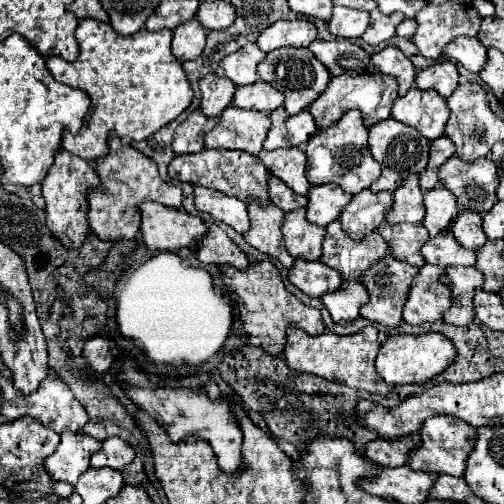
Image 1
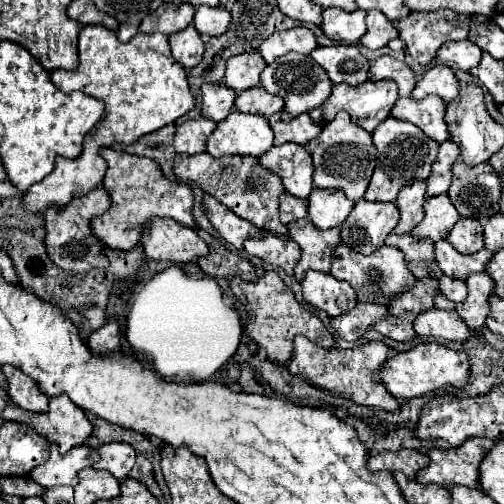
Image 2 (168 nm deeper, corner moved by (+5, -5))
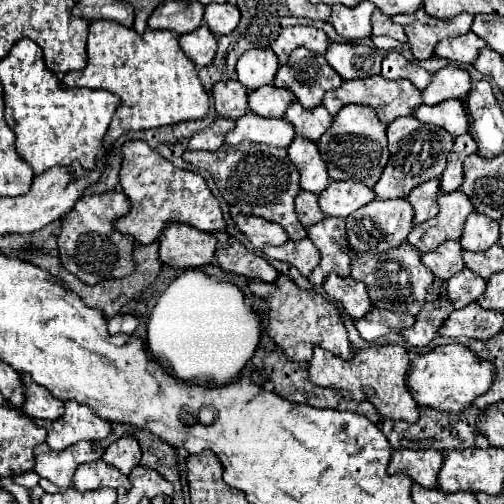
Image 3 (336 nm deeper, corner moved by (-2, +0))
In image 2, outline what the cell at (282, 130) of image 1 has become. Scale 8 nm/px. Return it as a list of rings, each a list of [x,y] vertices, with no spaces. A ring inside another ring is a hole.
[[[278,111],[268,121],[270,121],[270,127],[276,135],[276,145],[290,143],[290,141],[298,143],[298,145],[306,145],[322,131],[322,127],[316,125],[308,113],[298,115],[298,117],[290,117],[290,113],[286,113],[286,111]]]

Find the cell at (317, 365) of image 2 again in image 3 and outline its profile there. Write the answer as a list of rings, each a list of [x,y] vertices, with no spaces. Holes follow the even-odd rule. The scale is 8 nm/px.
[[[385,344],[385,346],[373,346],[373,348],[361,348],[353,354],[353,358],[343,360],[333,356],[331,352],[315,346],[313,358],[309,360],[309,380],[315,386],[333,388],[333,390],[345,390],[345,396],[351,400],[369,400],[383,416],[389,416],[393,420],[405,420],[405,422],[417,422],[417,402],[407,390],[405,374],[409,370],[409,354],[405,346],[399,344]]]

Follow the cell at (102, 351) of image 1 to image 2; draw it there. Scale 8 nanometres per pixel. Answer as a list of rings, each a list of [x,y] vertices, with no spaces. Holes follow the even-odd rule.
[[[108,321],[88,337],[92,353],[110,353],[120,347],[120,327],[116,321]]]

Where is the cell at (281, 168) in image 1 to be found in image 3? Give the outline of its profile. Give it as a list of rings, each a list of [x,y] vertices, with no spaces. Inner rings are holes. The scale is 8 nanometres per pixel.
[[[295,138],[287,152],[289,152],[289,160],[299,170],[301,188],[309,190],[309,192],[315,192],[315,194],[323,192],[323,188],[327,188],[327,184],[331,180],[327,176],[325,162],[321,160],[321,154],[319,154],[315,142]]]

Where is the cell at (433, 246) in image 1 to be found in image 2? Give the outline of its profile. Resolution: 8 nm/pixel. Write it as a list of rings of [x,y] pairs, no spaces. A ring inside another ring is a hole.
[[[438,241],[434,257],[436,257],[438,267],[448,277],[466,281],[472,273],[480,273],[486,269],[488,261],[492,259],[492,253],[488,249],[482,249],[476,255],[462,255],[448,241]]]

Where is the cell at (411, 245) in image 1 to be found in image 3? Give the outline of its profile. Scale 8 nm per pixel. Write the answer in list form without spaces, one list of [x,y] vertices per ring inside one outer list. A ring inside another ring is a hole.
[[[443,242],[439,244],[435,250],[431,252],[423,252],[421,254],[421,262],[427,264],[427,268],[443,278],[449,280],[453,274],[457,274],[459,270],[463,270],[463,260],[461,260],[461,244],[459,242]]]

